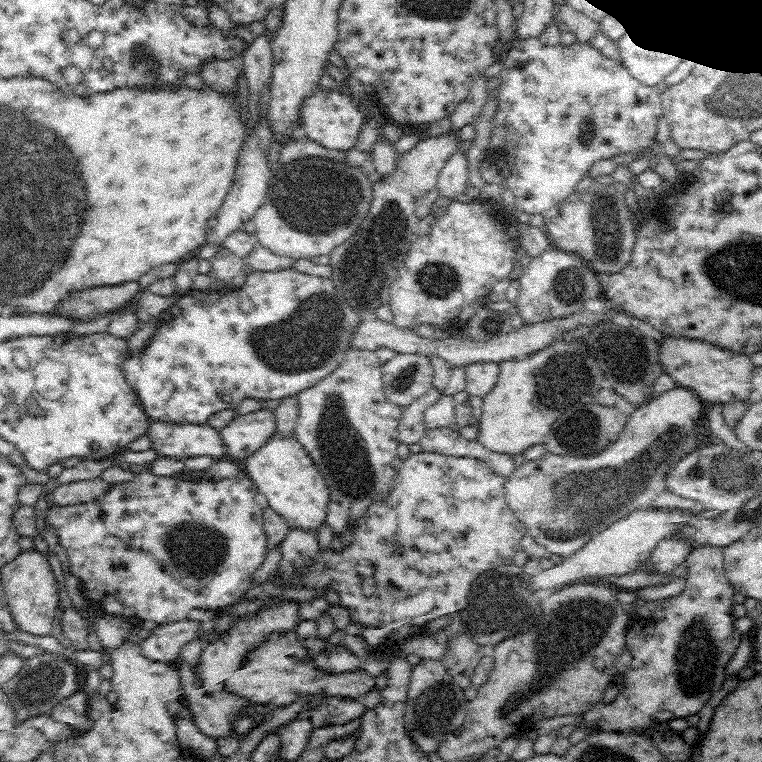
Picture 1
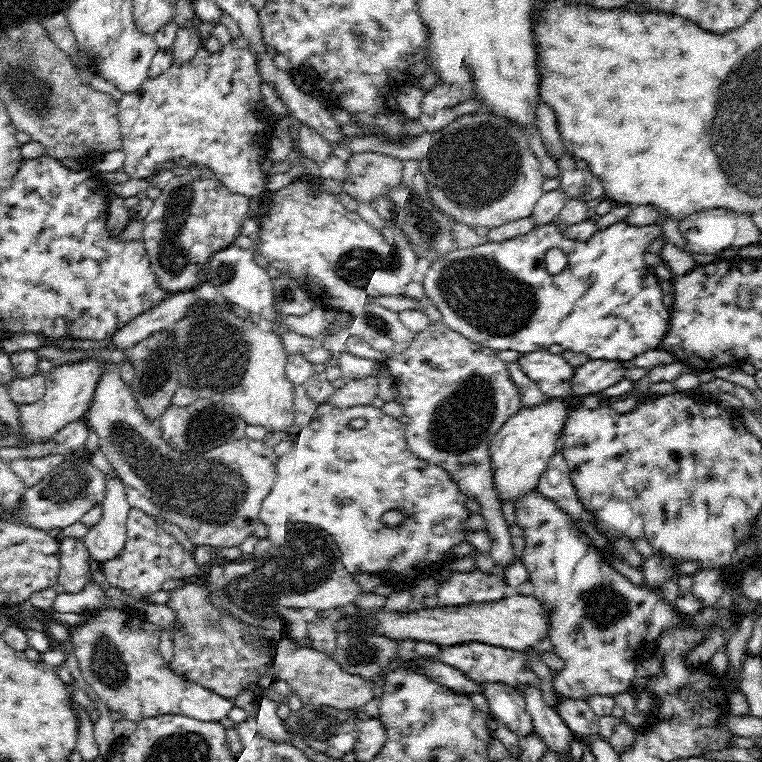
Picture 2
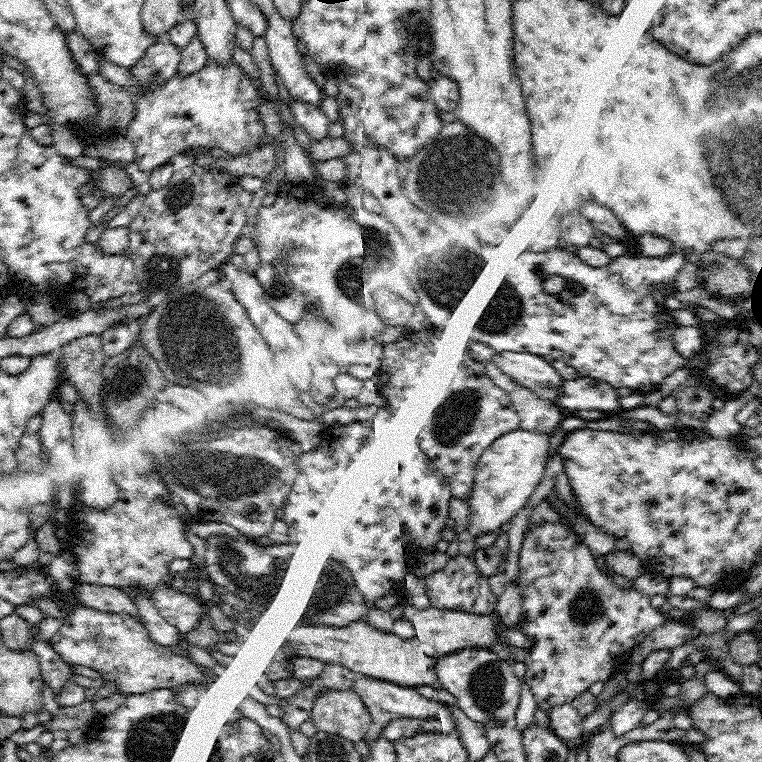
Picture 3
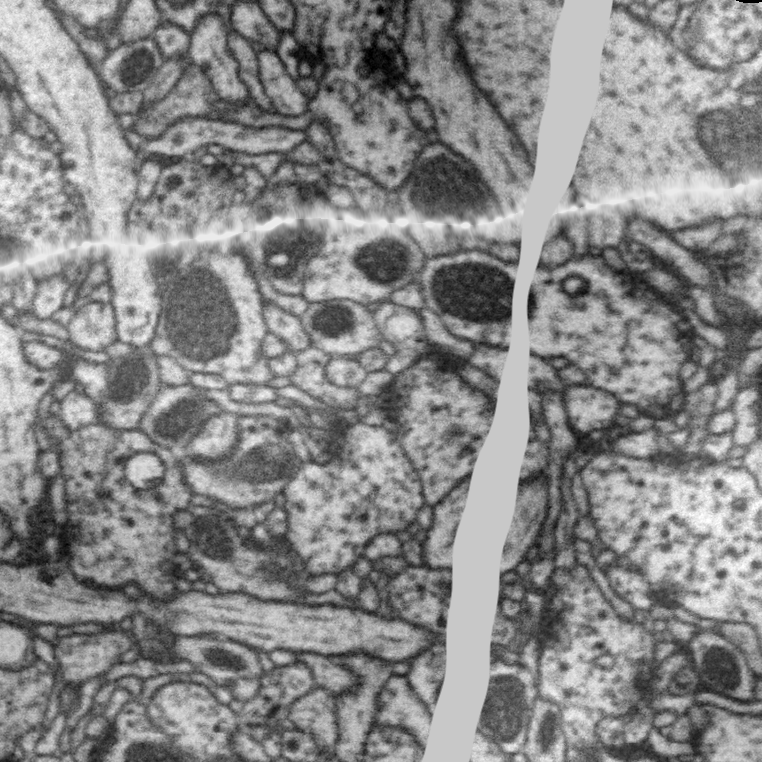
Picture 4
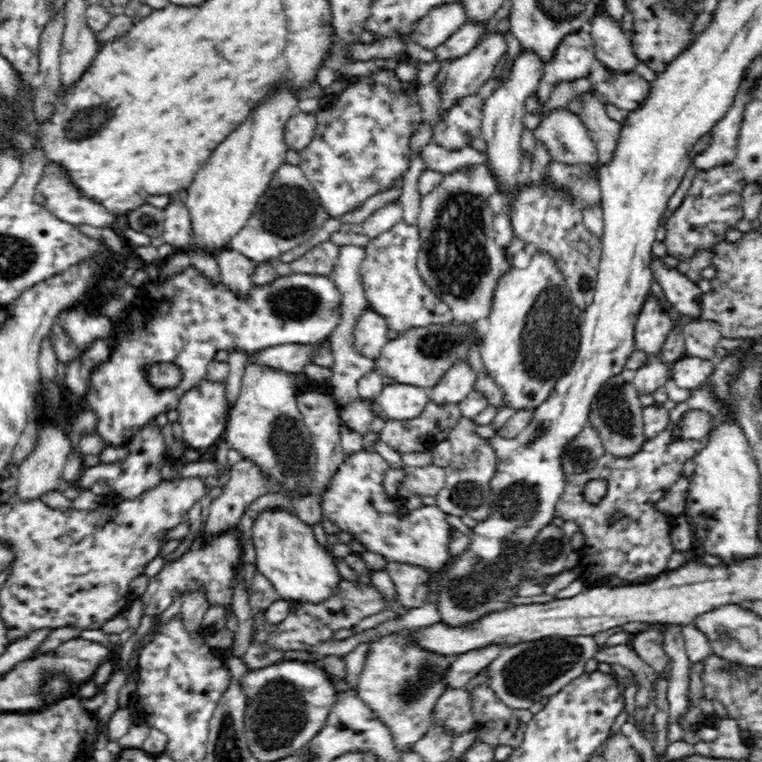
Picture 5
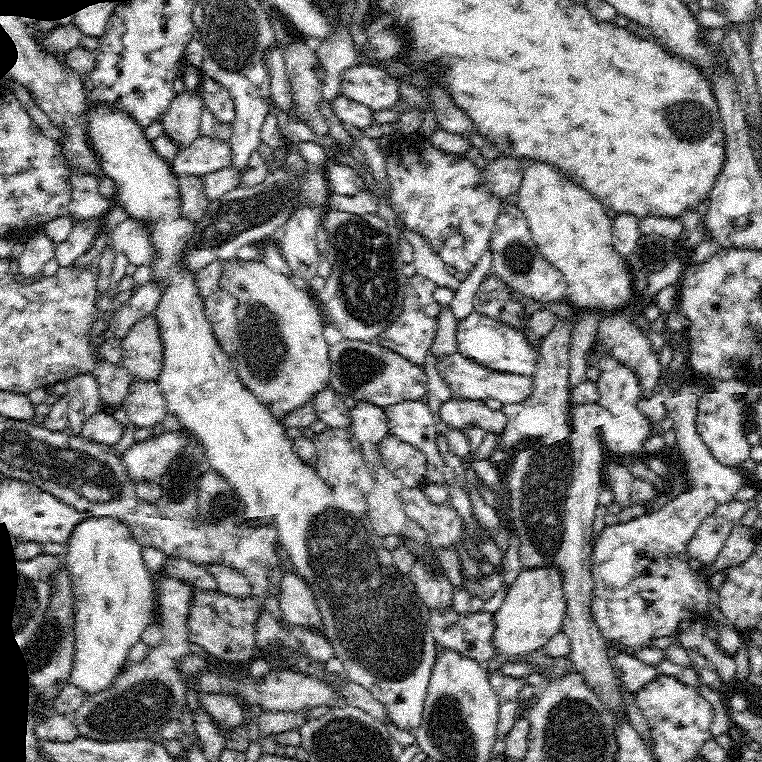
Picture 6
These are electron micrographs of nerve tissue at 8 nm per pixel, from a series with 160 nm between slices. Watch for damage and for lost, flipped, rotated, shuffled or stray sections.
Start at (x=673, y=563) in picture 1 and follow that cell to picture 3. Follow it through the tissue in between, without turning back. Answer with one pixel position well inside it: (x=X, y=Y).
(x=93, y=445)

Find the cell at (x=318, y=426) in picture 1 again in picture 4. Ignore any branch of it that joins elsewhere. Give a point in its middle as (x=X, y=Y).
(x=431, y=403)

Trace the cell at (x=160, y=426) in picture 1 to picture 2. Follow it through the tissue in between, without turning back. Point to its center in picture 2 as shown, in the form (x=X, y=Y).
(x=594, y=377)

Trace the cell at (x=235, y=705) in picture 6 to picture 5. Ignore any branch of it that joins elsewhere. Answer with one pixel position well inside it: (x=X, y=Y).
(x=647, y=644)

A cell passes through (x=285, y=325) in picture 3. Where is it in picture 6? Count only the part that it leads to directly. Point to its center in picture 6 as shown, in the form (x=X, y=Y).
(x=370, y=424)

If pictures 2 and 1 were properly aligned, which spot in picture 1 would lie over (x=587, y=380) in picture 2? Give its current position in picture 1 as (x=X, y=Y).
(x=223, y=449)

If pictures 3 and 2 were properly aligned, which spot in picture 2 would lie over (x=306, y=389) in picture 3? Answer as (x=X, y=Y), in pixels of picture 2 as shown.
(x=296, y=396)

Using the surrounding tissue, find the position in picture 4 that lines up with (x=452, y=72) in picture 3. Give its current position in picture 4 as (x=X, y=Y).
(x=422, y=79)

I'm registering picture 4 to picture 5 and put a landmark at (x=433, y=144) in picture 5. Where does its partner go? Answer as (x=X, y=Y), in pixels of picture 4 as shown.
(x=301, y=144)

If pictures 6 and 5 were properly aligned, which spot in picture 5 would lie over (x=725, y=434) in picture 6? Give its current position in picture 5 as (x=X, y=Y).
(x=113, y=431)

